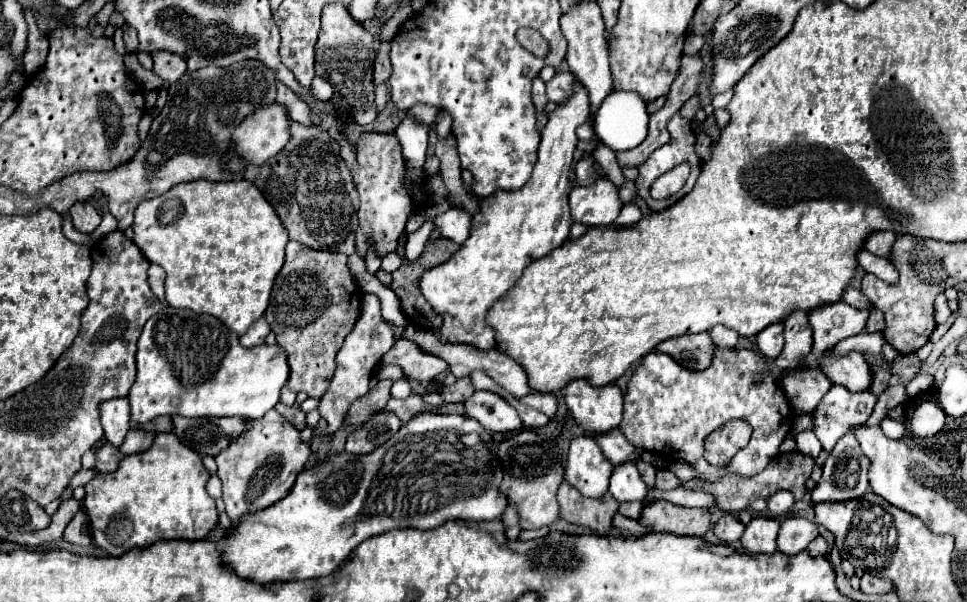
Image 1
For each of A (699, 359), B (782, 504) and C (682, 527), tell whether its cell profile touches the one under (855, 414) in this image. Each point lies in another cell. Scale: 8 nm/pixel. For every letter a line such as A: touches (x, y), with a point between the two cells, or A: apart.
A: apart
B: apart
C: apart

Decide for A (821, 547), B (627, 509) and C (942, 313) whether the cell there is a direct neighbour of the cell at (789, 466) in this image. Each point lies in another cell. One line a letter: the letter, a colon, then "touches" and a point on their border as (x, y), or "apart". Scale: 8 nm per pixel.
A: apart
B: apart
C: apart

